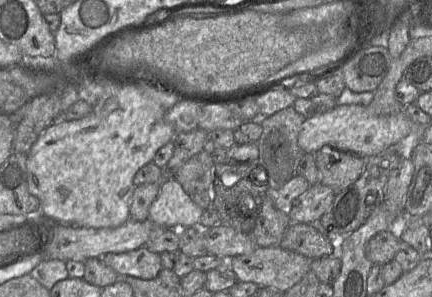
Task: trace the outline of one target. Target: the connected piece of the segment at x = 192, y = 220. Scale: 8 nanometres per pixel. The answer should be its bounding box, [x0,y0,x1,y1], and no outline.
[149,179,204,228]

